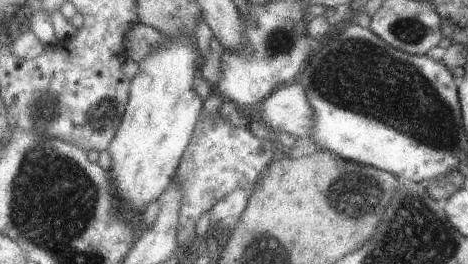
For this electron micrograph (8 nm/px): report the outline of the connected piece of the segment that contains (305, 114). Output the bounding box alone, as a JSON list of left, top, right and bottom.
[260,83,314,140]

